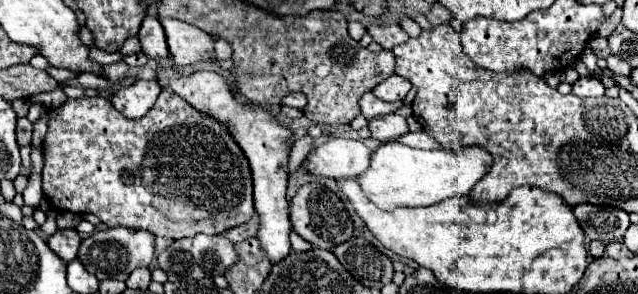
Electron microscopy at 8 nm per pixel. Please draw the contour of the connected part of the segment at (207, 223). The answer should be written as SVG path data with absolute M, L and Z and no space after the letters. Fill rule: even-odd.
M163 89L157 97L151 111L141 119L127 119L121 113L115 111L115 107L105 97L83 97L83 99L67 99L63 105L49 111L49 129L43 141L43 193L59 211L71 211L71 213L93 213L97 215L107 227L129 227L129 229L147 229L155 237L169 237L169 239L183 239L193 237L197 233L207 235L219 235L227 229L233 229L237 225L247 223L253 217L253 177L247 157L243 155L241 147L233 141L227 125L221 121L215 121L215 117L209 117L205 113L199 113L189 103L179 99L177 93L171 93L171 89ZM141 169L149 169L149 185L143 183Z

